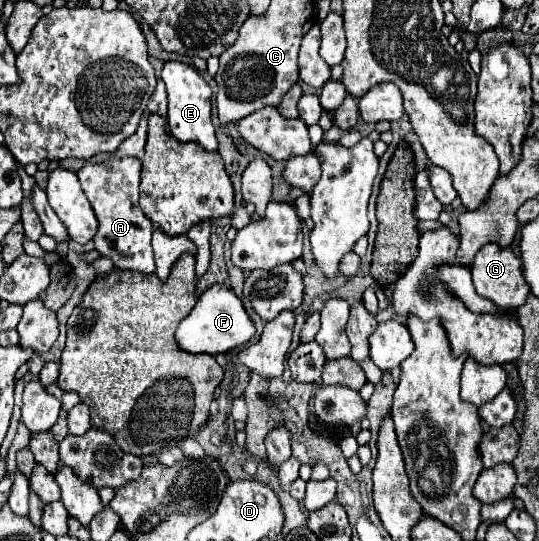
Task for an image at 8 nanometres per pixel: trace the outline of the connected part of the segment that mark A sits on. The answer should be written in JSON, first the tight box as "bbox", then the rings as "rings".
{"bbox":[77,157,155,275],"rings":[[[111,157],[97,165],[85,165],[77,175],[99,221],[99,229],[93,239],[95,249],[101,255],[113,259],[119,269],[133,269],[143,275],[151,275],[155,271],[151,249],[153,223],[139,209],[141,161],[135,157]]]}

